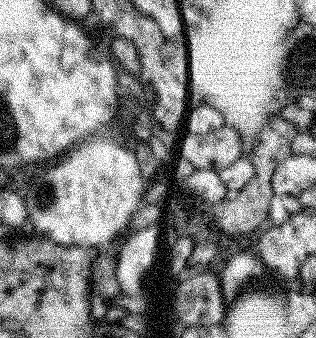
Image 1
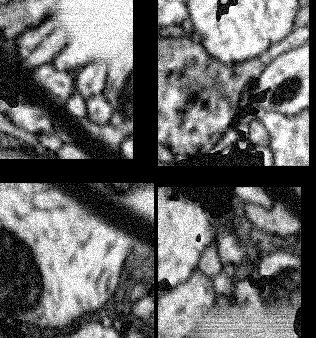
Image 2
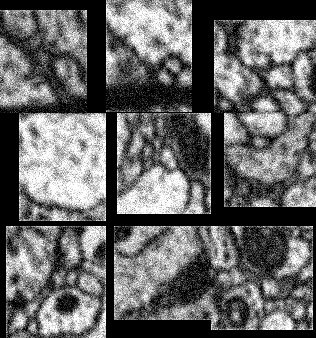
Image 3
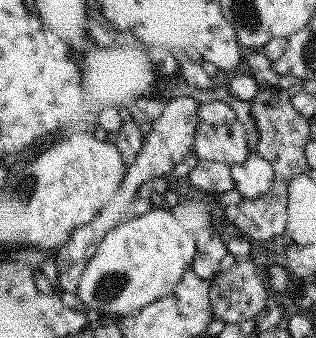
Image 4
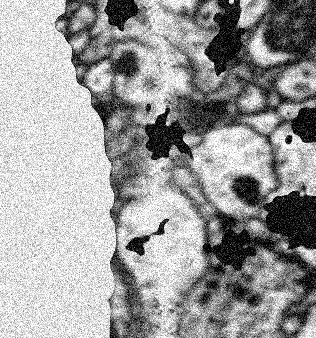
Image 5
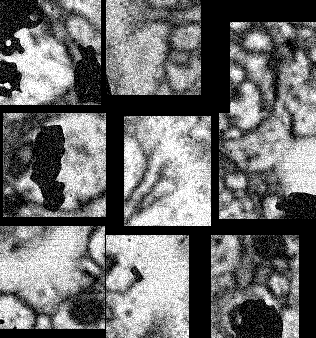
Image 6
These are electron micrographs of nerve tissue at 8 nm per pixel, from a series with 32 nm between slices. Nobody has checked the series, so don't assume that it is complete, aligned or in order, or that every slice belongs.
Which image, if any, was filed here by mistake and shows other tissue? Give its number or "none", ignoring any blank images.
none

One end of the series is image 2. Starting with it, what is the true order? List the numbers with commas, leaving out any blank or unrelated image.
2, 5, 3, 1, 6, 4

